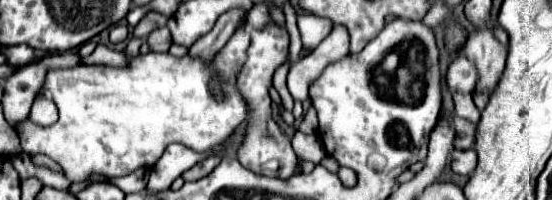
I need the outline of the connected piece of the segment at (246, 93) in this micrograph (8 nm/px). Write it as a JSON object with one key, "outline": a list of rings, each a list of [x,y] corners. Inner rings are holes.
{"outline":[[[271,23],[265,29],[251,31],[249,37],[251,37],[251,43],[247,47],[247,59],[241,65],[241,71],[237,73],[237,81],[235,81],[237,91],[241,93],[241,97],[247,103],[247,127],[245,127],[243,141],[237,149],[237,159],[245,169],[251,169],[255,173],[289,179],[297,169],[297,155],[291,149],[291,139],[285,135],[285,131],[273,119],[271,97],[269,97],[269,87],[273,83],[275,69],[289,61],[289,33],[287,33],[287,29]],[[269,159],[279,159],[277,171],[261,169],[261,165],[267,163]]]}

